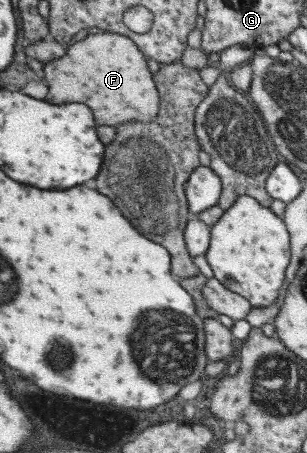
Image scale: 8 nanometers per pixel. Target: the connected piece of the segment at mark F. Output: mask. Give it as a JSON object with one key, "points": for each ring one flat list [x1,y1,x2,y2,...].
{"points":[[104,31,89,34,73,43,61,59,49,61,43,67,43,73,49,85,45,101,53,101,53,105,61,105,61,101,83,103,93,111,97,125,151,121,158,114,160,99,145,56,125,36]]}

